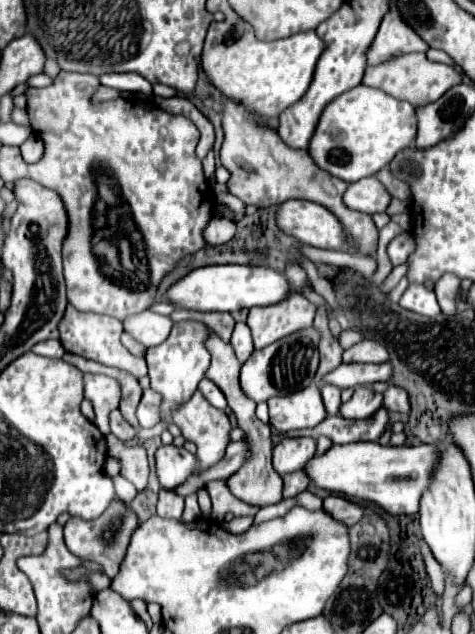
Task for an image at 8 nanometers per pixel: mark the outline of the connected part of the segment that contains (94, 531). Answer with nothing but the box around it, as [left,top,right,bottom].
[63,500,137,578]

